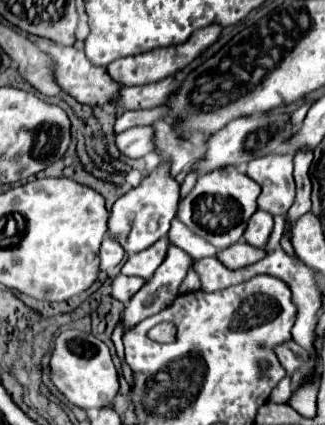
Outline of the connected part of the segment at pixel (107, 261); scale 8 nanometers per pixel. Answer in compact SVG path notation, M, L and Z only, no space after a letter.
M105 238L103 244L101 244L101 250L99 250L99 260L101 260L99 270L107 272L109 268L115 268L115 266L121 262L123 254L125 254L125 250L123 250L115 240Z

